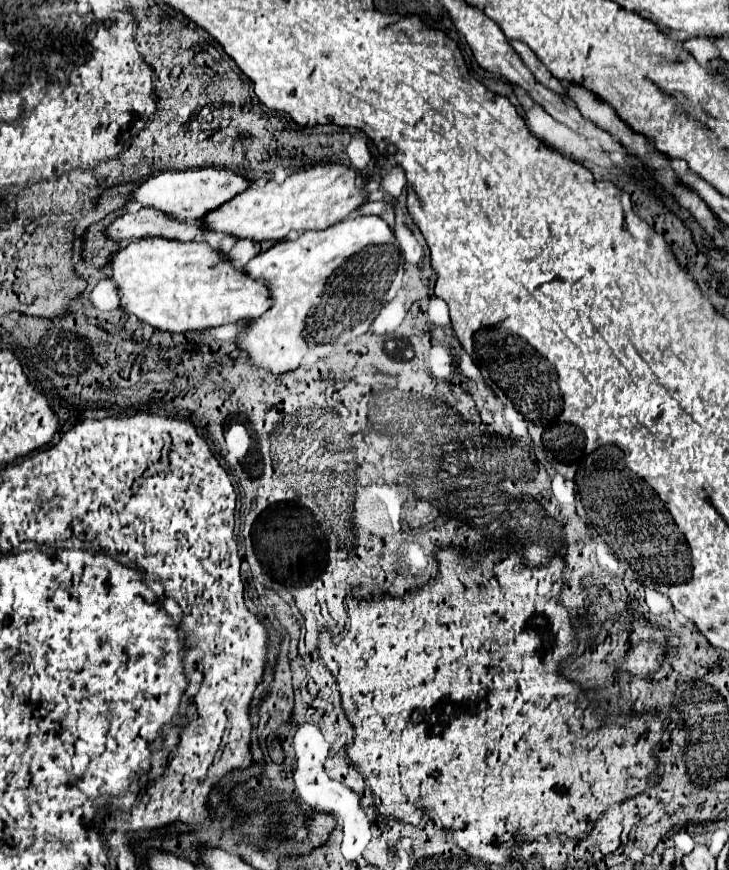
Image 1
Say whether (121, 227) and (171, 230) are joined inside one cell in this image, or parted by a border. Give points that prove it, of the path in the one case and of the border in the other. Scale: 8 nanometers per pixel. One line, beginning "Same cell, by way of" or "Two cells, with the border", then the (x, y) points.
Same cell, by way of (146, 226)

